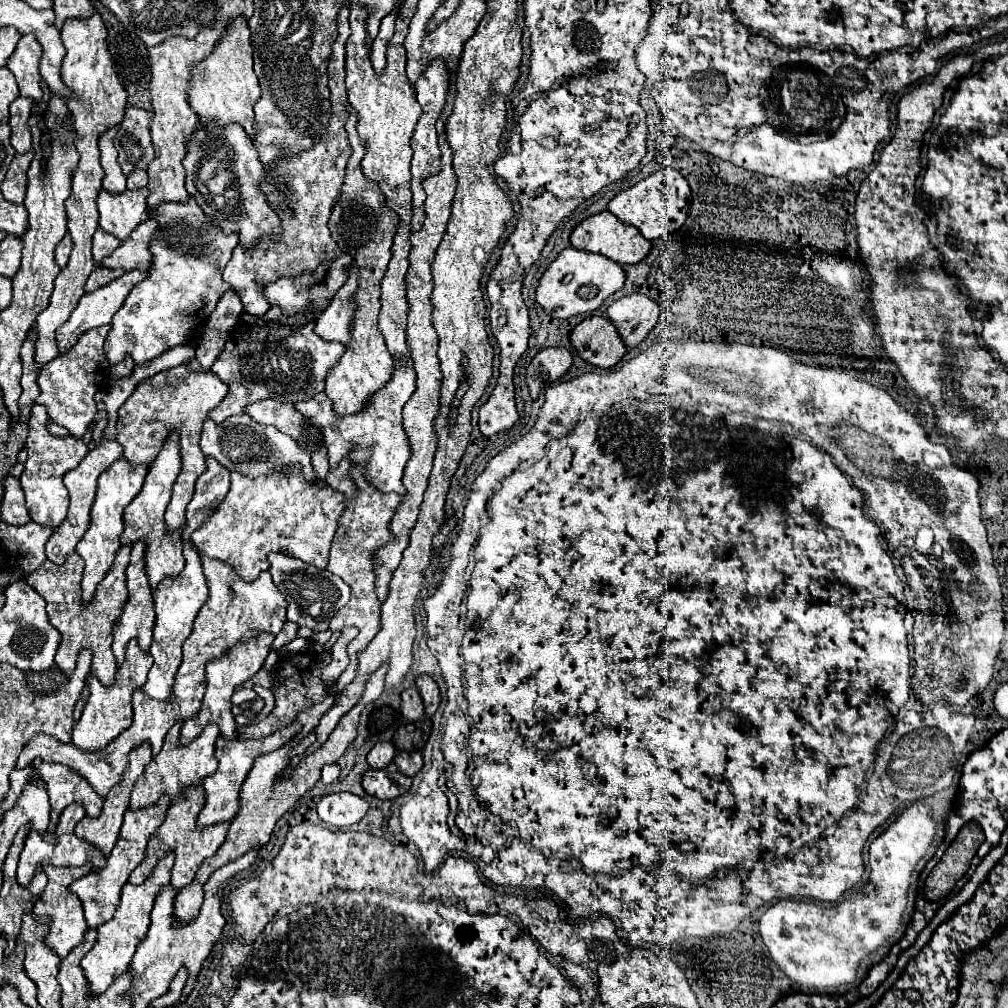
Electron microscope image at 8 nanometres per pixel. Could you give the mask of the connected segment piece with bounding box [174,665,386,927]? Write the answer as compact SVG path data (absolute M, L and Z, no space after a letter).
M382 665L382 669L378 669L376 673L372 673L372 677L370 677L368 683L366 683L366 691L364 691L362 699L340 719L340 723L336 725L336 729L332 731L332 735L328 737L328 741L326 741L318 751L314 751L312 755L304 757L304 761L300 761L298 769L292 773L290 779L280 779L282 771L290 765L290 755L302 755L302 753L314 743L314 733L310 733L306 739L302 739L302 741L298 741L298 743L292 743L292 741L290 741L290 743L286 743L282 749L276 749L274 753L262 755L262 757L258 757L258 761L254 761L254 767L252 767L252 771L248 773L248 777L246 777L246 781L244 781L244 785L242 785L242 789L240 789L240 809L238 809L236 817L232 819L232 823L230 823L230 827L228 827L226 841L222 843L222 847L220 847L212 857L208 857L208 859L200 865L200 869L198 869L194 881L192 881L188 887L184 887L184 889L176 895L176 899L174 899L174 927L184 927L184 925L192 923L192 921L198 917L198 913L200 913L198 909L202 907L202 887L204 887L204 883L208 881L208 877L210 877L216 869L220 869L220 867L226 865L228 861L238 859L240 855L248 853L250 849L260 849L260 847L264 847L264 845L270 841L270 835L272 835L272 831L274 831L276 821L278 821L292 805L296 805L296 801L298 801L308 789L312 789L312 787L316 785L316 781L320 779L322 767L324 767L326 763L336 763L336 761L344 755L344 751L346 751L346 747L350 745L350 741L356 739L356 733L358 733L358 731L356 731L356 729L358 729L358 717L360 717L364 705L370 703L370 701L374 701L374 699L378 699L378 697L382 695L382 691L384 691L384 675L386 675L386 665Z

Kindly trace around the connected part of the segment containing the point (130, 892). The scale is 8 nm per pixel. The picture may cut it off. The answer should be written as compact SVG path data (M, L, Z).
M174 855L164 857L156 865L154 873L144 881L144 885L130 885L130 883L126 883L122 887L120 905L116 907L114 919L106 921L104 925L100 925L96 929L96 933L98 933L96 943L84 955L84 959L80 961L80 967L84 969L84 975L88 979L88 989L90 989L90 995L92 997L102 995L114 983L114 979L120 977L128 969L128 963L130 963L130 959L132 959L132 955L136 951L136 945L148 933L148 927L150 927L150 911L152 911L152 905L154 905L156 895L162 891L162 887L170 885L170 869L172 869L172 863L174 863Z

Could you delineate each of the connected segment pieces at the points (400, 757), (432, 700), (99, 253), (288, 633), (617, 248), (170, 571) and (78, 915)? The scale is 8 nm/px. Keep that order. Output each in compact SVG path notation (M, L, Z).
M414 751L414 753L398 753L398 755L394 757L394 763L396 763L396 767L398 767L404 775L414 777L414 775L422 769L424 759L422 759L422 753L420 753L420 751Z
M420 675L416 679L416 687L424 699L424 707L426 707L426 715L434 715L438 705L440 705L440 689L436 685L436 681L430 675Z
M96 229L96 233L94 233L94 245L92 245L94 261L100 263L104 257L110 257L114 253L114 249L118 249L120 245L122 245L120 239L116 239L114 235L108 235L102 229Z
M286 623L284 625L284 629L276 635L276 639L274 639L274 643L272 643L272 649L276 651L276 649L280 649L280 647L284 647L286 643L290 643L292 639L296 639L296 631L298 631L298 625L296 623Z
M602 211L602 213L596 213L588 219L584 219L570 235L570 243L572 247L576 249L584 249L584 251L594 251L594 253L600 253L600 255L606 255L608 259L620 263L620 265L626 265L626 263L638 263L642 261L652 243L648 239L644 239L640 235L640 231L628 223L622 223L618 221L610 211Z
M172 433L170 439L164 443L164 449L160 451L160 455L150 465L150 471L146 475L142 491L124 509L124 533L120 537L120 543L124 547L124 545L134 545L138 541L144 541L144 545L146 545L146 557L144 557L146 559L146 575L148 575L152 591L158 589L160 581L164 581L168 577L178 577L184 567L182 529L170 534L164 527L164 511L166 511L166 505L170 503L172 485L174 485L178 473L180 473L180 445L178 445L178 435Z
M48 865L44 867L44 873L48 875L48 885L42 893L42 897L38 899L38 903L34 903L32 913L36 913L38 917L48 917L50 925L48 925L48 933L44 935L44 943L58 955L58 957L66 957L66 953L70 953L74 947L84 943L84 933L88 929L86 919L84 919L84 911L82 911L82 903L78 901L78 897L74 897L72 893L68 893L68 885L74 883L80 877L86 877L90 873L90 865L84 867L54 867Z

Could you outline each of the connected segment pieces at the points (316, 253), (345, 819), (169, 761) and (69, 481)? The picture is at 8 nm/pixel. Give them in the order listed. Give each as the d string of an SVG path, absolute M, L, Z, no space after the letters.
M342 9L338 15L338 39L334 41L332 47L332 57L328 63L328 79L330 79L330 99L332 99L332 119L330 119L330 129L326 129L326 133L322 135L320 143L314 145L314 149L308 149L306 153L302 153L302 157L294 157L294 161L282 161L282 165L274 165L274 173L266 175L262 181L262 191L268 197L270 207L280 215L282 219L282 241L262 241L262 245L256 245L254 249L242 249L240 245L234 249L232 259L228 261L226 269L224 269L224 281L240 295L240 301L244 305L244 311L248 311L250 315L262 317L270 305L268 299L264 295L264 287L272 281L278 281L282 275L304 275L316 273L316 267L322 261L334 261L342 255L342 249L334 243L334 239L330 237L330 229L328 229L328 219L330 213L336 205L336 201L342 195L342 183L344 183L344 171L346 171L346 163L352 155L352 147L348 143L348 135L346 135L346 121L348 121L348 91L346 91L346 69L344 69L344 57L346 57L346 49L344 43L350 35L350 27L348 27L348 11Z
M330 793L320 799L316 809L324 823L332 827L350 827L366 815L368 803L354 793Z
M174 725L170 729L170 733L164 739L162 751L158 753L158 757L154 757L150 761L150 765L146 767L144 777L140 777L140 781L136 781L134 791L132 791L132 801L130 801L130 809L138 811L150 805L156 805L160 801L160 797L166 793L170 797L170 801L176 799L184 799L184 789L194 787L198 783L202 783L204 777L212 775L218 769L218 761L214 757L214 743L218 739L218 727L216 725L208 725L202 735L196 737L196 741L192 741L190 745L178 745L178 737L180 737L180 725Z
M102 439L102 443L92 449L90 453L86 453L86 457L80 461L78 467L74 467L72 471L68 471L64 475L64 485L70 493L70 509L68 509L68 515L64 519L64 523L54 529L52 537L48 539L46 543L46 557L56 563L56 565L62 565L66 561L66 557L76 549L76 543L84 537L88 525L90 525L90 509L92 509L92 503L94 503L94 497L96 497L96 481L98 477L102 475L104 469L108 469L112 463L118 461L118 457L122 459L124 457L124 451L122 451L122 445L118 441L106 441Z

